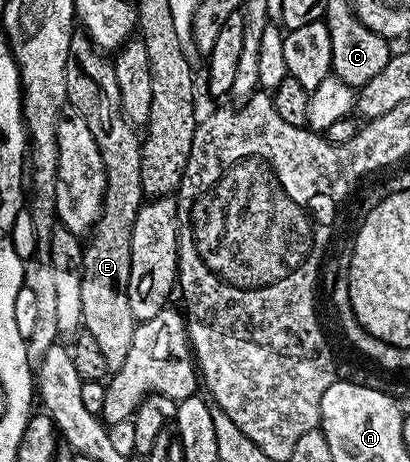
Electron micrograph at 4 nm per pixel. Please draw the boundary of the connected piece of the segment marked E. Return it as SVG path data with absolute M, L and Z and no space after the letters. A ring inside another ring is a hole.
M84 34L74 35L67 54L67 94L68 103L87 121L91 134L95 138L95 146L99 146L99 154L105 167L105 193L103 206L97 219L97 225L88 233L84 241L83 254L83 328L95 338L103 358L107 358L110 373L115 373L127 362L127 354L131 350L131 338L135 338L135 330L139 321L131 314L131 298L127 298L127 282L131 282L131 234L135 226L135 218L143 203L142 175L140 158L142 137L138 129L129 123L123 114L123 102L119 98L119 82L115 80L113 60Z

